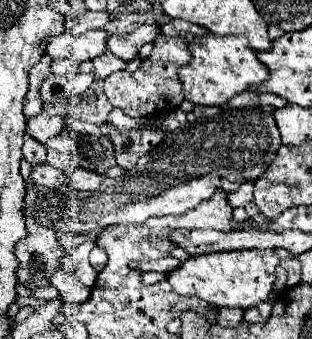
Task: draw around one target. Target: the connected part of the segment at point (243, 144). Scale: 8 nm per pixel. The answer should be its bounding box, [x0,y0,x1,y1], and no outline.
[24,107,280,237]

